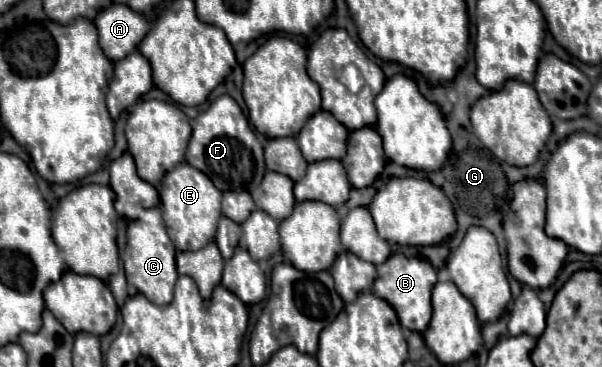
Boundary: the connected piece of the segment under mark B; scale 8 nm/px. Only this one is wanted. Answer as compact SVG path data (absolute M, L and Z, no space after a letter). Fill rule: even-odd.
M391 255L381 267L377 267L377 273L379 277L375 279L373 293L385 299L397 311L397 317L405 329L423 333L431 319L431 291L437 283L435 267L421 257Z

